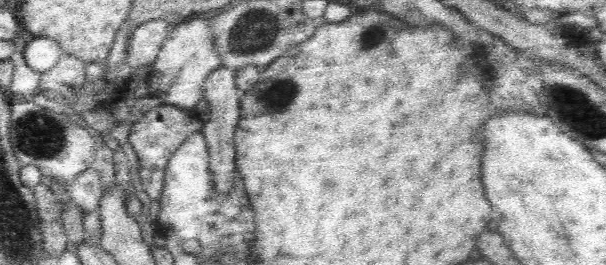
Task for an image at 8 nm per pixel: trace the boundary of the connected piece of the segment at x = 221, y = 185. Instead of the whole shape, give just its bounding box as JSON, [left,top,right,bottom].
[202,67,241,193]

